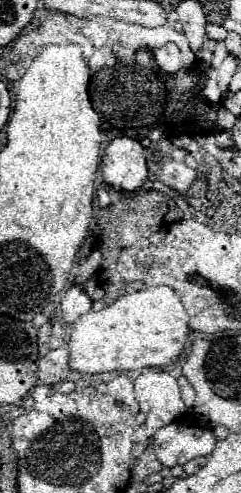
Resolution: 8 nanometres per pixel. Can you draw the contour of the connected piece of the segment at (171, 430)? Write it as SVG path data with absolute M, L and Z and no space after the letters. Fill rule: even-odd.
M174 421L158 429L156 435L144 443L144 447L148 445L156 451L156 457L164 467L174 467L186 465L202 455L212 455L216 439L208 423L188 427Z

